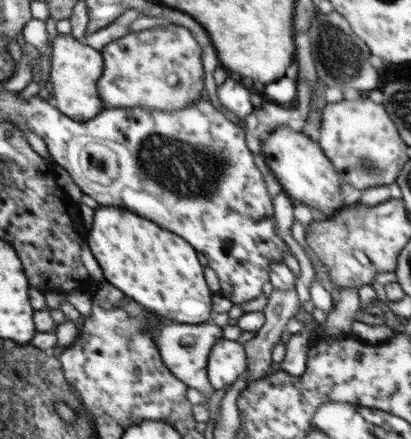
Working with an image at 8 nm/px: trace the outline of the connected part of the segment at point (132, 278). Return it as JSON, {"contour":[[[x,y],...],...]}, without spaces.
{"contour":[[[100,206],[95,209],[93,224],[86,230],[87,242],[102,268],[105,280],[120,291],[124,291],[136,303],[164,317],[166,322],[170,323],[199,324],[212,319],[213,293],[205,280],[203,266],[198,262],[198,252],[188,241],[170,231],[162,231],[154,223],[144,221],[126,209],[112,206]]]}

